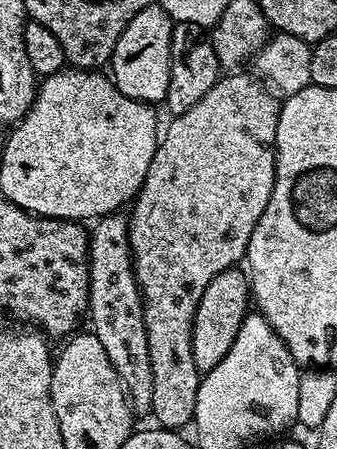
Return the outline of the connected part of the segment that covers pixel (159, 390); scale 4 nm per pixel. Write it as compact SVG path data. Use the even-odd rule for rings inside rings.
M240 73L223 74L216 81L216 85L212 85L212 89L208 89L208 93L204 93L204 97L200 97L200 101L196 101L196 105L192 105L192 109L173 116L167 127L165 124L158 141L158 148L152 157L152 165L148 165L148 177L144 177L142 188L132 200L134 212L129 212L128 215L130 257L134 260L134 276L142 294L144 325L148 333L148 357L152 361L152 373L154 374L150 411L152 416L154 415L153 422L157 426L167 429L182 429L185 423L187 426L194 418L200 372L196 365L196 357L192 357L192 329L194 328L196 309L200 305L200 297L204 297L204 289L208 289L212 277L237 268L245 260L248 241L252 237L252 229L256 229L256 225L272 197L272 189L274 188L274 152L278 146L276 129L278 128L280 99L261 78L255 77L253 74L250 74L251 76L236 74Z

